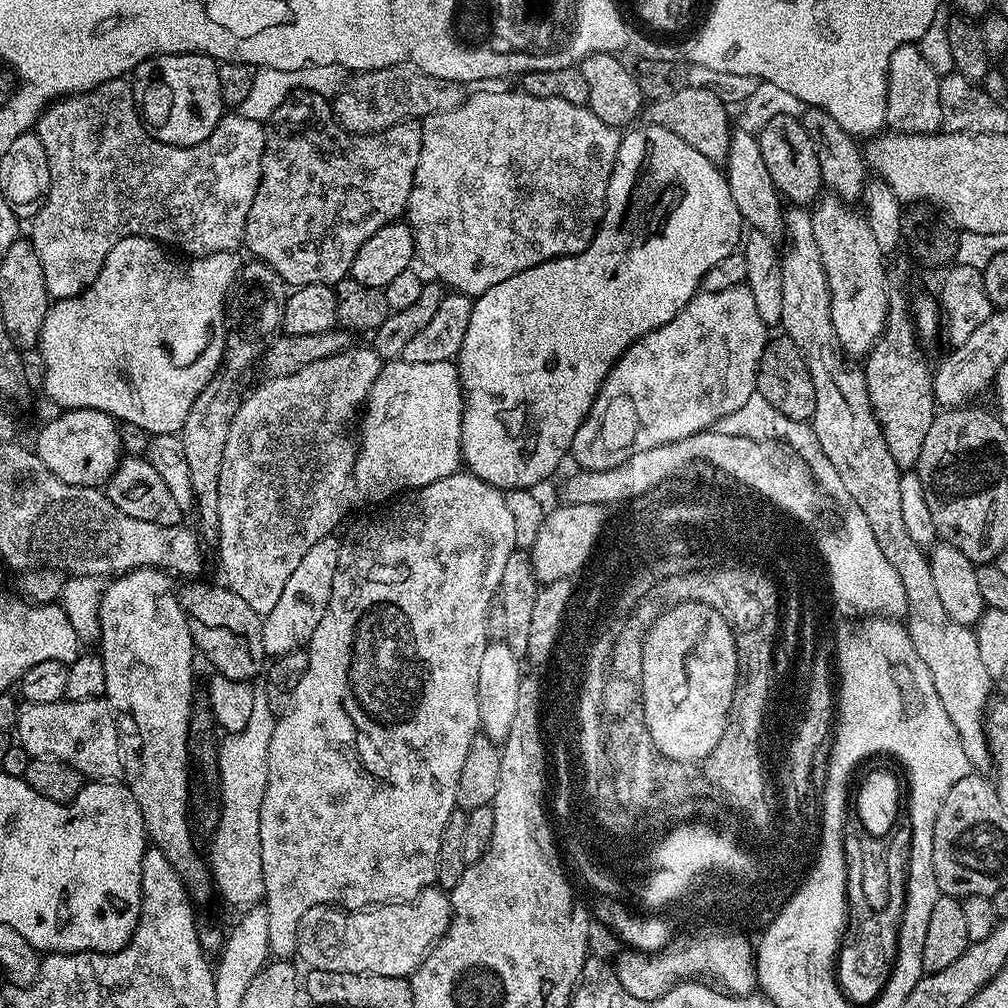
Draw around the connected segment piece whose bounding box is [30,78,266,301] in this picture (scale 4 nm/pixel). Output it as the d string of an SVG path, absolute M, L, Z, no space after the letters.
M127 79L111 80L102 82L89 92L79 92L77 96L66 96L63 100L57 100L45 108L44 113L36 119L34 125L36 137L42 142L46 150L46 162L50 164L50 186L48 197L44 199L44 205L38 210L38 214L31 221L32 233L30 239L38 258L42 262L42 274L46 278L46 290L53 301L74 298L82 294L98 278L98 274L104 265L106 254L119 240L127 236L149 236L151 240L158 240L165 246L173 249L181 248L181 253L189 257L208 256L211 252L237 251L244 242L244 231L246 230L246 214L250 214L250 206L254 202L254 194L258 194L258 182L262 174L262 154L264 153L264 137L266 128L261 121L251 120L239 114L225 114L220 117L218 126L202 142L194 146L174 146L161 140L156 140L144 128L140 121L140 114L136 106L136 99L132 93L132 85Z

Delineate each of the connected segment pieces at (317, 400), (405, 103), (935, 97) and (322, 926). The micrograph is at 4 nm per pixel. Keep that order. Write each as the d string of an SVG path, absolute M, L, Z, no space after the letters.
M349 346L344 351L322 358L320 362L310 362L298 374L286 374L285 376L273 376L265 379L265 384L260 384L252 393L245 395L240 402L240 408L234 414L230 422L230 430L226 434L226 444L222 450L222 468L218 474L218 522L220 523L220 568L224 571L223 583L238 598L242 598L252 609L263 618L270 610L274 610L278 597L282 595L282 589L286 587L286 581L290 574L298 567L298 562L314 546L314 542L322 542L322 538L333 535L340 524L340 515L344 512L344 495L350 492L352 483L352 471L356 465L357 437L354 435L354 425L361 415L362 409L368 399L370 390L378 378L382 361L379 354L370 346L356 348Z
M395 64L393 68L355 73L347 81L343 93L335 97L331 105L337 122L348 132L371 134L385 132L403 120L423 121L436 112L454 110L462 106L465 99L465 85L446 78L434 78L411 66Z
M916 44L898 46L898 50L894 50L894 58L890 58L890 70L888 71L888 97L886 98L887 127L891 131L905 132L906 134L930 134L931 132L941 131L944 119L942 118L942 102L940 101L940 78L941 73L936 72L934 66L930 66L930 62L926 62L926 58L922 58L920 49Z
M439 886L424 888L407 902L377 904L363 910L316 904L300 915L295 955L311 970L408 978L432 945L442 939L451 920L449 893Z

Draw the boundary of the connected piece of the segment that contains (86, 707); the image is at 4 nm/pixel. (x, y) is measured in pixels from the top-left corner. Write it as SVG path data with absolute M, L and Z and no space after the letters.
M65 698L49 704L25 703L18 714L14 736L29 757L61 760L93 781L116 782L124 775L120 730L116 727L116 713L107 699Z

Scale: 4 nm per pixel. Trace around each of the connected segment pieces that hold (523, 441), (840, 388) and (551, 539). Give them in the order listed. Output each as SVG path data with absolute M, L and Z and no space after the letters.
M647 122L641 125L641 128L629 127L621 135L614 170L610 174L608 201L604 203L604 219L597 228L590 246L586 246L586 250L573 256L554 258L538 266L530 266L530 270L514 274L514 278L506 278L506 282L498 282L498 286L490 286L490 290L473 299L470 326L466 326L466 338L462 338L458 357L460 387L464 390L460 454L463 467L467 471L495 488L532 490L537 487L535 484L540 484L547 476L554 475L556 467L571 453L574 434L578 434L578 426L582 426L602 382L608 377L620 355L647 332L666 326L666 322L670 322L670 318L674 318L674 314L683 310L695 298L697 292L701 291L706 270L718 266L722 258L741 247L742 221L738 214L738 206L734 206L734 198L730 198L727 175L717 165L712 164L710 158L698 154L694 146L682 142L678 134Z
M792 206L784 213L784 226L788 252L783 253L782 266L782 318L779 327L783 335L788 336L798 346L808 364L810 378L814 382L814 414L810 421L814 434L818 438L818 446L822 454L826 454L828 464L838 474L838 478L848 485L848 492L853 503L866 514L866 522L870 522L870 530L874 530L874 538L878 538L878 546L882 554L886 554L886 562L898 570L898 578L902 578L902 587L906 589L906 627L910 642L914 642L914 650L918 650L918 658L926 662L930 670L930 678L934 682L934 690L938 690L938 698L942 698L942 706L946 709L946 718L954 722L954 730L958 730L958 738L962 738L962 750L966 750L966 758L973 769L988 770L993 767L992 749L988 746L986 731L986 713L994 696L994 685L986 665L982 662L982 654L978 651L975 631L969 625L954 622L950 614L942 607L934 586L934 577L930 574L930 556L925 549L910 538L902 519L902 505L898 486L902 470L890 455L890 446L886 446L886 438L882 434L882 426L870 406L870 394L866 390L866 378L863 367L856 368L851 359L844 355L844 347L838 342L838 334L834 334L834 322L830 310L830 286L826 278L826 270L822 266L822 254L818 254L818 242L814 242L814 226L812 214L807 207Z
M561 503L559 507L560 508L554 509L553 512L551 509L551 511L545 515L542 526L538 530L538 536L534 538L530 549L534 574L541 585L549 584L555 580L567 580L575 577L575 572L577 571L577 573L579 573L581 569L589 563L590 557L593 555L594 549L597 547L598 541L602 536L600 527L604 524L605 509L601 507L601 505Z

